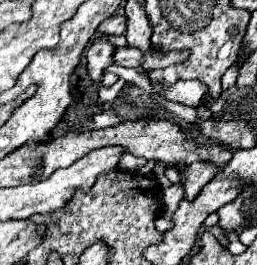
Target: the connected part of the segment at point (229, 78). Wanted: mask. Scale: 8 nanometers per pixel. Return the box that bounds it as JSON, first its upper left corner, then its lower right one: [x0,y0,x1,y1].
[223,59,241,89]

